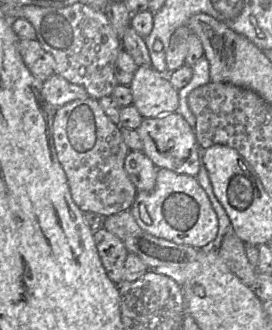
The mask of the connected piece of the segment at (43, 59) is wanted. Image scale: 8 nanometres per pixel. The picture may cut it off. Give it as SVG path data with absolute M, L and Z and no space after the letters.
M19 39L18 50L25 65L38 80L44 82L54 74L54 58L43 49L37 39Z

